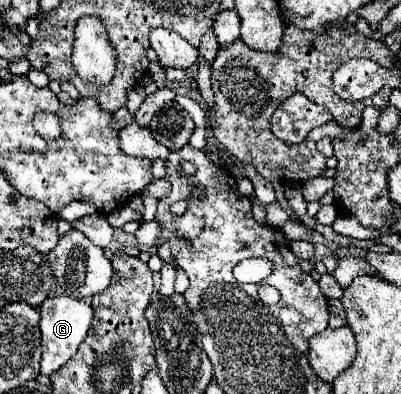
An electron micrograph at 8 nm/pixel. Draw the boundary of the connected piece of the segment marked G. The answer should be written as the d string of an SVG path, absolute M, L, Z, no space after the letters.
M58 295L46 299L40 307L40 331L42 331L42 375L52 375L62 365L66 365L74 353L78 351L80 343L84 341L90 323L92 323L92 307L80 299L72 299L68 295Z

